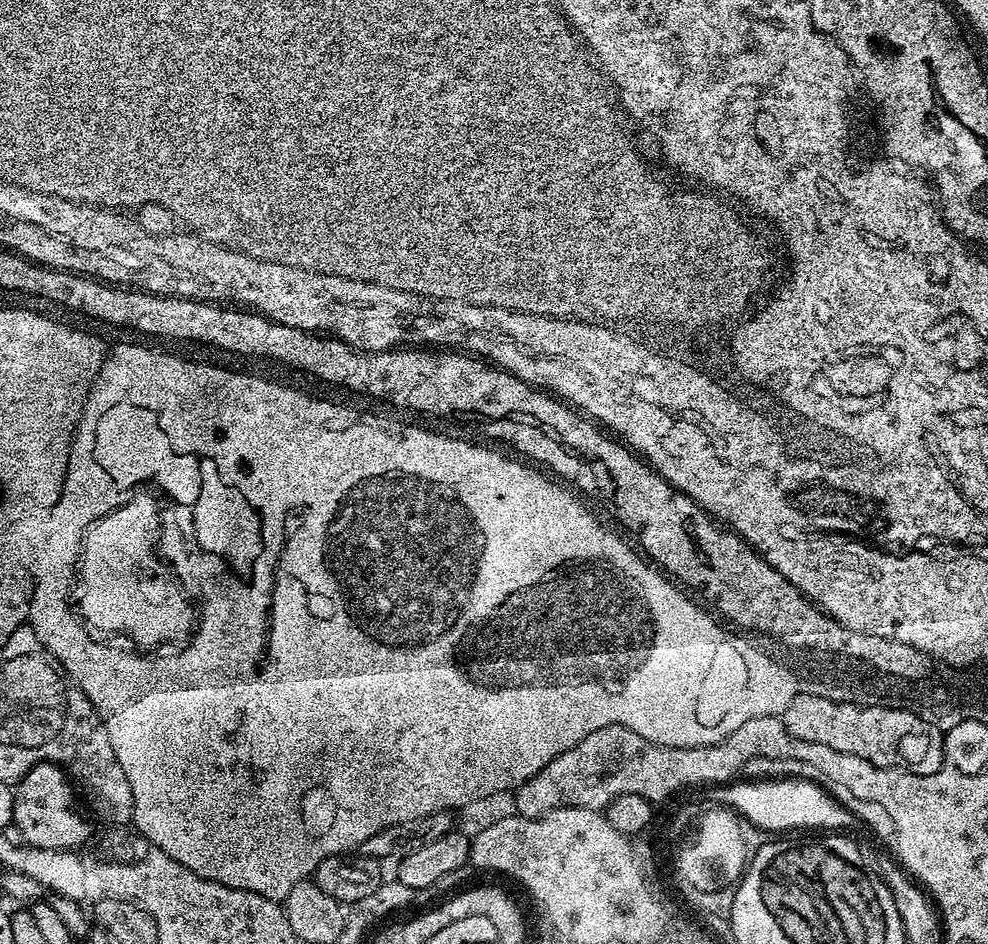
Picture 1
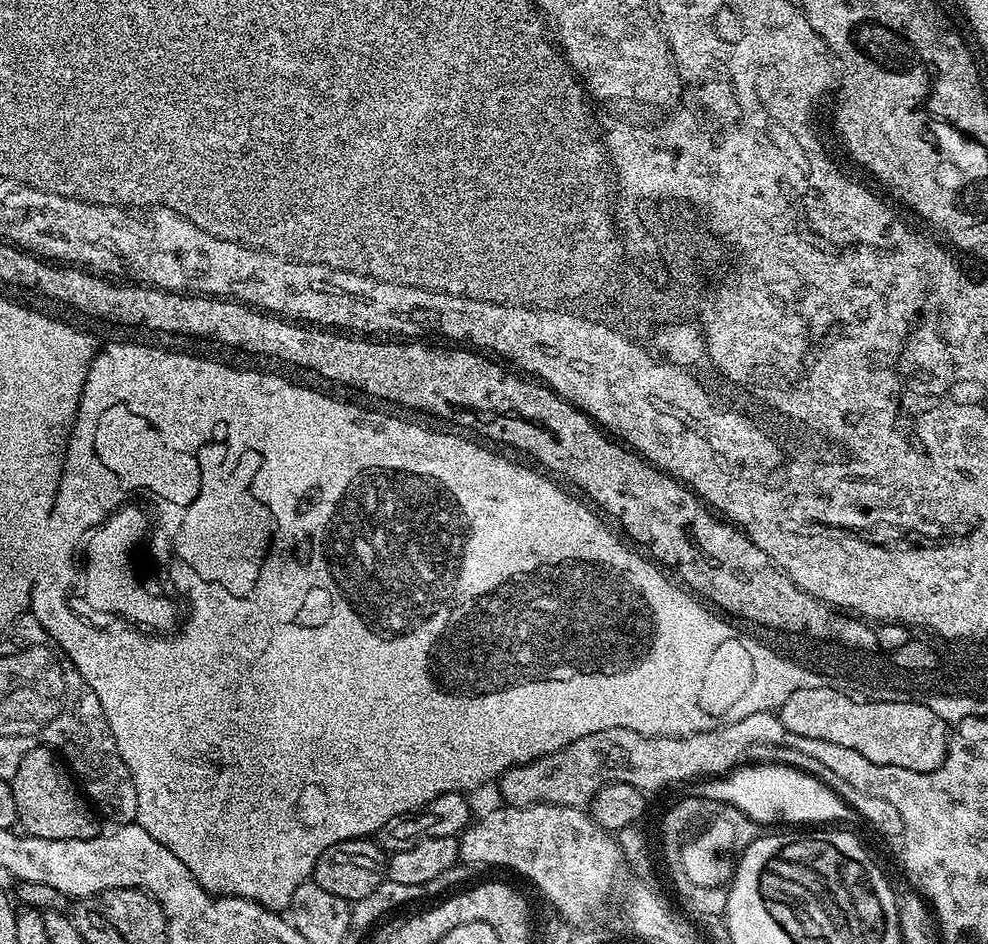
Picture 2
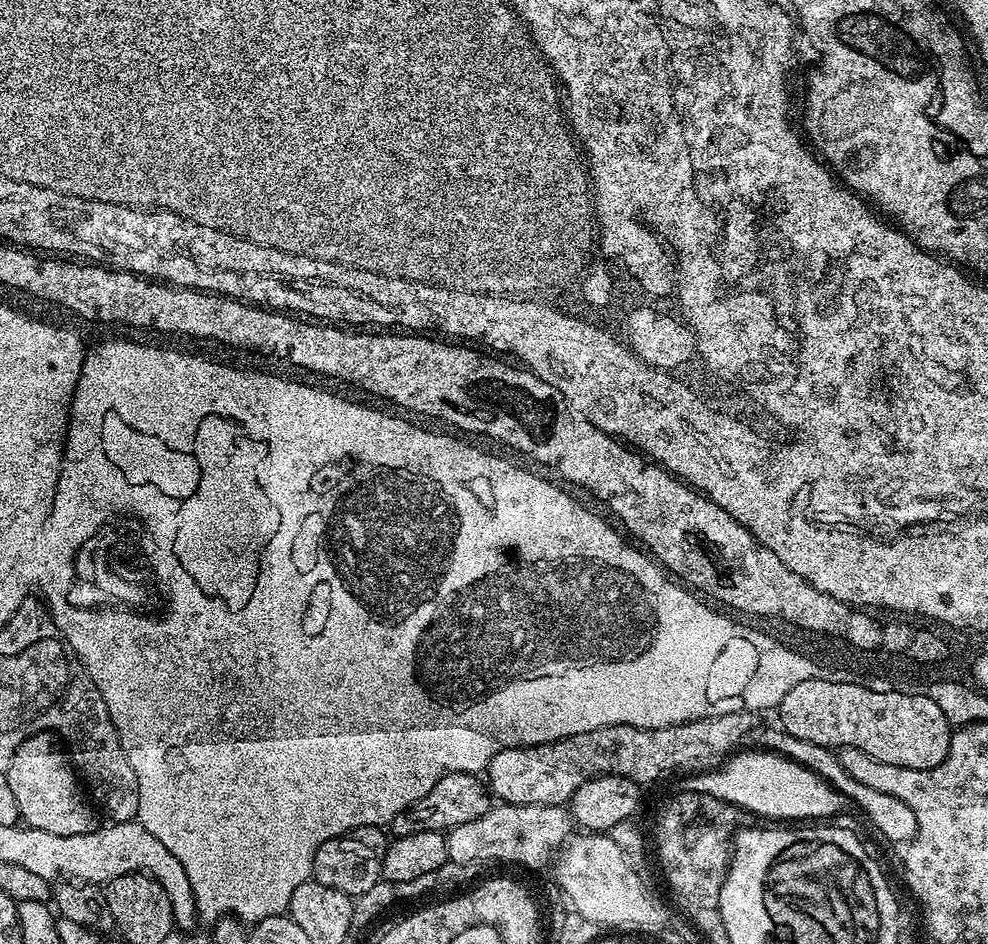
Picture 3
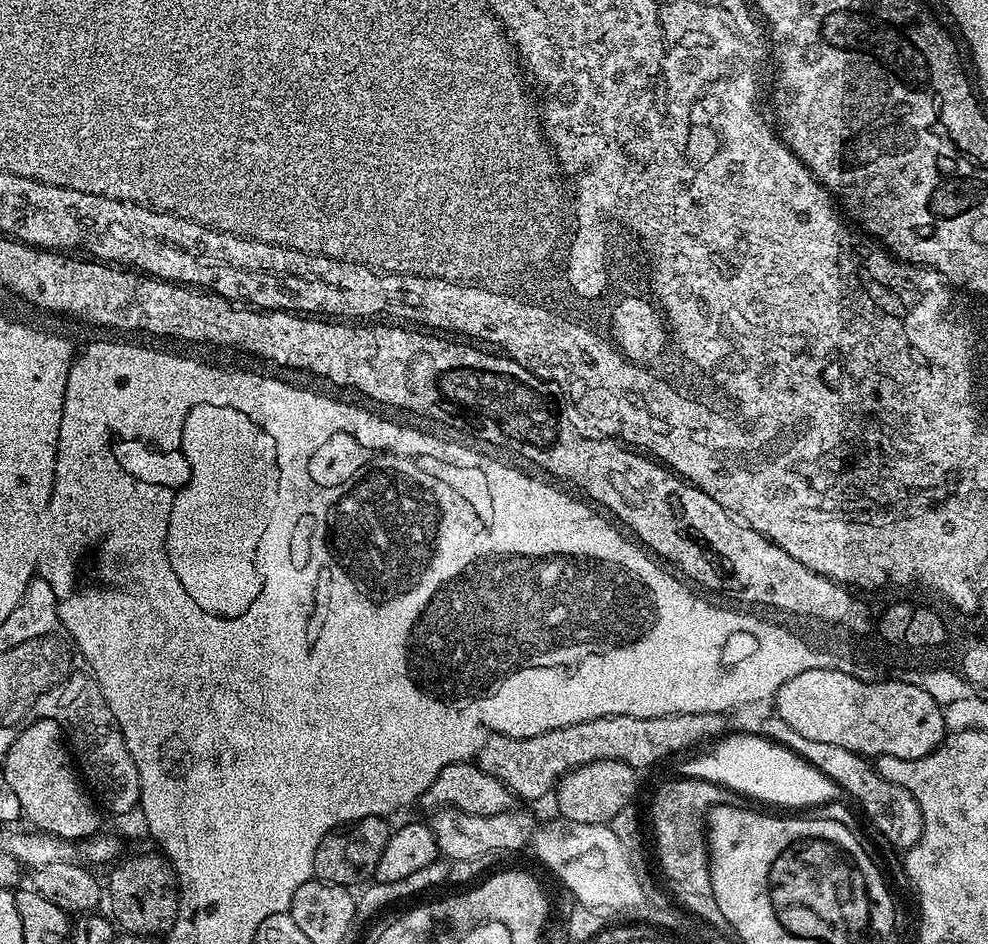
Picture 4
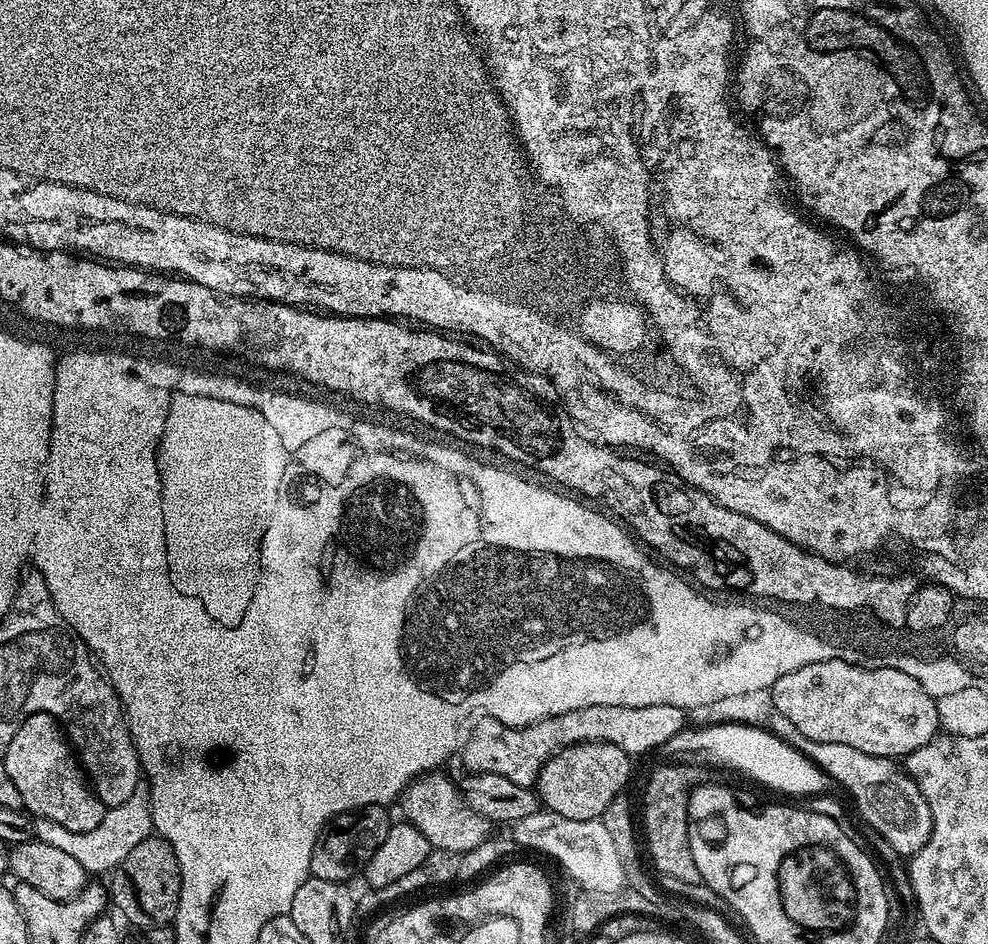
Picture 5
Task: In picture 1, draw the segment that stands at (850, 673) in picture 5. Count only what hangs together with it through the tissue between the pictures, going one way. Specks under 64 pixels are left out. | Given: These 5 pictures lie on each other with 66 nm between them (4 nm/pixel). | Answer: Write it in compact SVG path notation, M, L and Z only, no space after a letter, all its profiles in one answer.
M798 694L788 703L782 713L786 730L794 734L794 738L802 738L806 742L818 742L822 746L831 746L833 750L842 750L842 754L858 754L858 758L866 758L866 762L874 762L874 766L918 770L921 776L934 774L946 763L944 757L944 740L942 732L936 728L931 719L919 712L908 712L905 708L879 708L862 704L843 704L814 694Z

